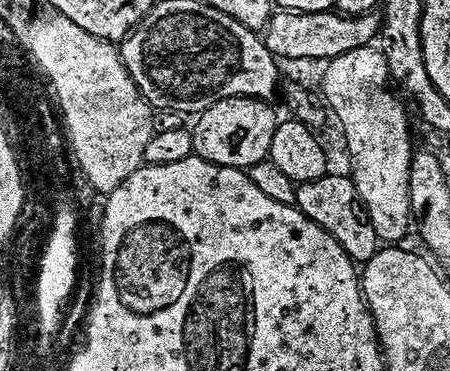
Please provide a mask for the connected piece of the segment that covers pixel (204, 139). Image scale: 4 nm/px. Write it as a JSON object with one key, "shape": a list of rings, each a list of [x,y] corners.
{"shape":[[[227,97],[214,103],[195,118],[192,130],[192,152],[216,165],[247,170],[249,165],[265,160],[278,116],[269,102],[255,97]]]}

